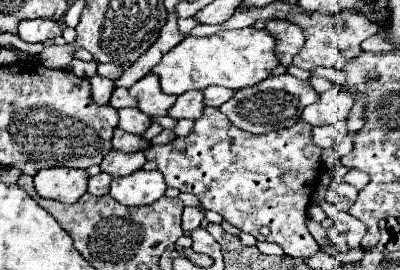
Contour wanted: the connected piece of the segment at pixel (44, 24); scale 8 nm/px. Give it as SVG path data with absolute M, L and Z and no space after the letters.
M36 18L36 20L24 20L18 28L18 36L24 42L44 42L60 36L62 30L56 20L50 18Z

